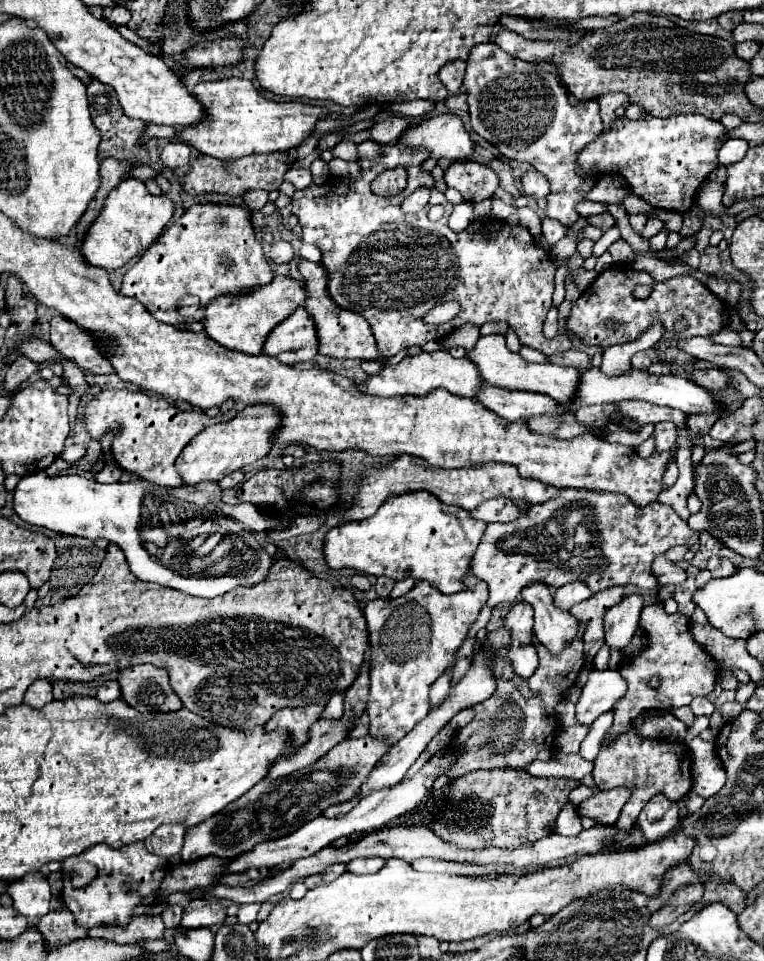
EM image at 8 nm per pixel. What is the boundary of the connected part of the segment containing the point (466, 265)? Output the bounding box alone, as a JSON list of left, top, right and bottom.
[292,146,574,356]

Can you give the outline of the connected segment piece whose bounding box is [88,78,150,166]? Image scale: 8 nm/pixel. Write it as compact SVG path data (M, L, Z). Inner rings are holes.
M92 78L92 82L88 84L88 104L90 104L92 122L102 134L102 142L98 146L98 158L100 160L116 158L116 160L126 160L126 162L132 162L132 164L148 166L150 164L150 156L148 156L148 148L146 148L146 144L142 140L144 132L146 132L146 122L130 120L124 114L120 102L116 98L116 92L110 86L98 82L96 78Z

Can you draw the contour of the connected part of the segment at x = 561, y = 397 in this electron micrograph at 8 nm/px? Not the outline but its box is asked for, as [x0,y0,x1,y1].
[466,334,580,406]

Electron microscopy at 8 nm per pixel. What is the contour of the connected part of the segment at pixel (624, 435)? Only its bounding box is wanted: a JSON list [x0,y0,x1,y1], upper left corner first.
[604,424,652,446]

